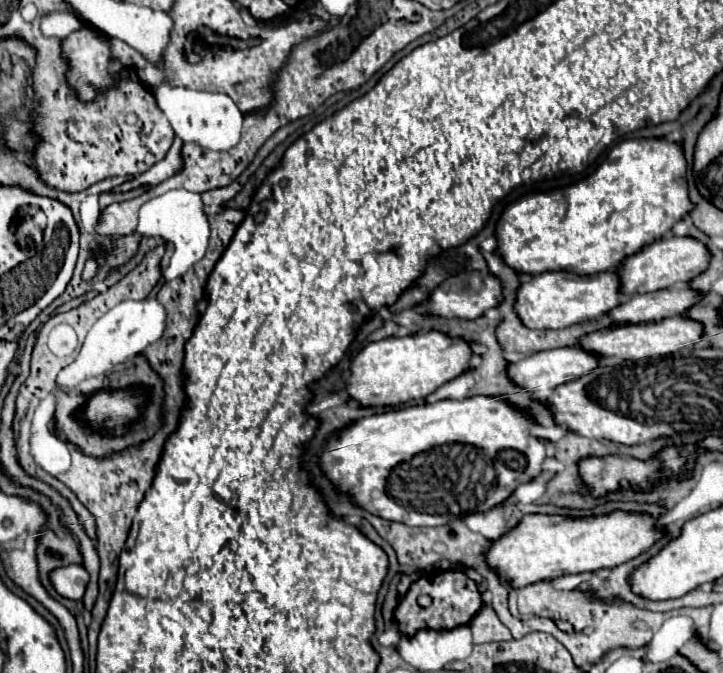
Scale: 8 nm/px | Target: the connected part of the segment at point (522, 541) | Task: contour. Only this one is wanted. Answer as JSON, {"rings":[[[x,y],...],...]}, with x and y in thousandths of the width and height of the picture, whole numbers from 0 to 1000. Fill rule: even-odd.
{"rings":[[[848,761],[845,767],[790,773],[779,767],[729,764],[718,773],[712,785],[679,802],[671,817],[671,835],[679,850],[690,856],[690,865],[704,874],[723,874],[746,862],[765,862],[779,853],[823,850],[834,844],[851,844],[887,820],[892,820],[909,799],[914,788],[906,782],[900,767]]]}

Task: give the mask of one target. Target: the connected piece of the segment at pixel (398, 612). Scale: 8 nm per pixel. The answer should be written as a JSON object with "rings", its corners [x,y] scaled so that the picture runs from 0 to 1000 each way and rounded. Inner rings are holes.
{"rings":[[[618,847],[607,850],[599,859],[582,856],[577,865],[568,868],[563,883],[555,889],[552,900],[546,903],[546,924],[552,930],[552,939],[557,945],[571,945],[582,933],[596,933],[596,936],[627,936],[632,930],[649,927],[654,921],[657,909],[665,903],[665,883],[660,877],[660,868],[649,862],[640,850],[632,847]],[[582,883],[593,883],[599,889],[599,900],[593,903],[580,903],[577,889]]]}

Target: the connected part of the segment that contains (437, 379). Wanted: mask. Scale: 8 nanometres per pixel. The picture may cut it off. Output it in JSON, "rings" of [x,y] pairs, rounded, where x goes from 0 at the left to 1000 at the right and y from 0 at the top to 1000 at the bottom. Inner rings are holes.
{"rings":[[[582,493],[560,502],[533,502],[508,511],[485,538],[477,579],[499,603],[552,603],[563,594],[582,594],[615,568],[632,562],[649,541],[651,517],[640,502],[621,502],[610,493]]]}

